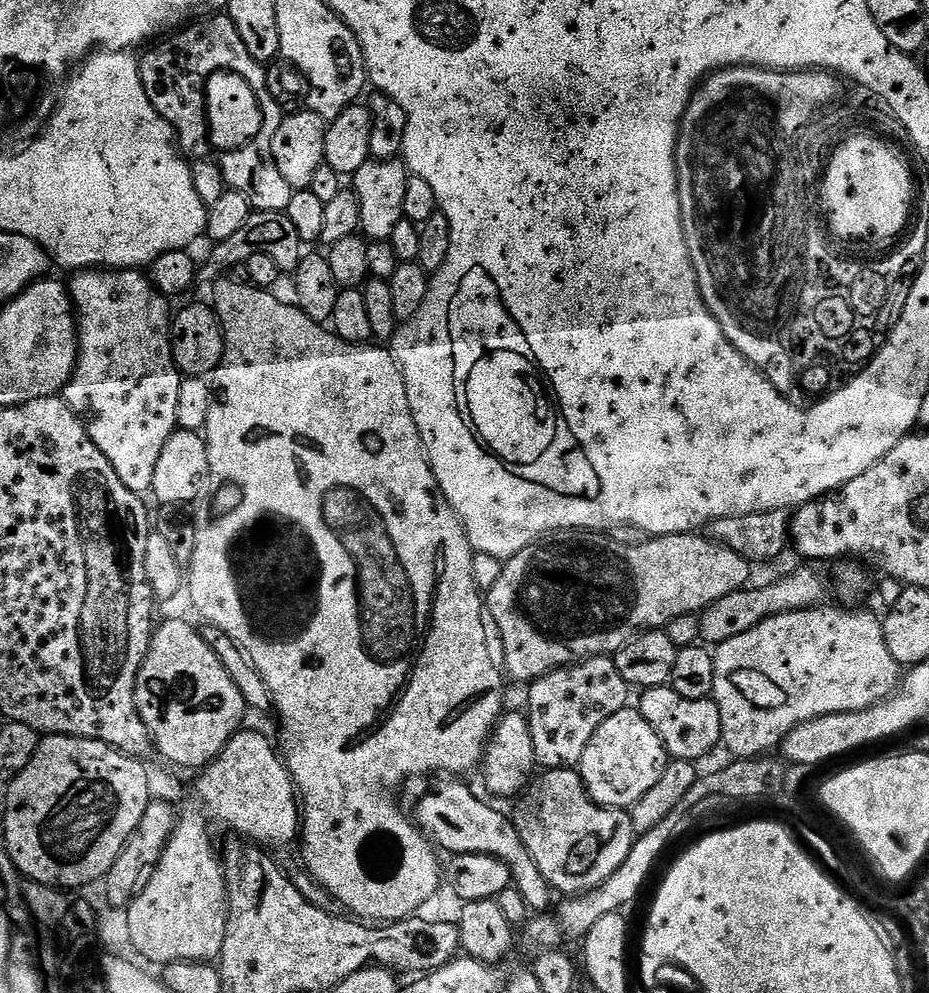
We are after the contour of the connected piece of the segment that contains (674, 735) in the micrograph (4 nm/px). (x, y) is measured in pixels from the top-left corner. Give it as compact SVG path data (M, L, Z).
M670 686L646 688L639 693L639 696L638 710L642 718L646 718L650 726L654 726L671 759L696 761L721 742L722 714L715 700L682 698L682 694L678 694Z

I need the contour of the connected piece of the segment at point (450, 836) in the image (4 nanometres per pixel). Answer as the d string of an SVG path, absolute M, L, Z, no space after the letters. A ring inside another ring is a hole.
M440 778L436 785L416 804L414 820L421 832L437 849L445 848L448 854L486 854L506 862L512 875L512 884L522 894L526 906L533 913L547 913L553 907L554 889L542 878L538 862L530 858L530 850L522 842L515 824L507 815L491 808L484 800L479 800L460 778Z

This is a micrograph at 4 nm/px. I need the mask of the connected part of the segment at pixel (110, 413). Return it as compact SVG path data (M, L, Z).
M80 270L71 281L67 281L66 287L69 296L72 297L72 307L76 317L78 329L78 351L76 353L76 369L72 371L72 377L68 379L68 384L62 393L62 399L76 411L81 418L86 418L88 433L106 454L106 458L114 466L114 474L122 478L122 482L131 492L137 494L151 493L154 482L154 469L158 466L158 458L162 455L162 446L171 438L172 433L177 431L176 419L178 418L178 386L182 379L182 373L177 368L172 357L172 333L170 331L170 311L168 312L169 301L152 284L151 279L140 270Z

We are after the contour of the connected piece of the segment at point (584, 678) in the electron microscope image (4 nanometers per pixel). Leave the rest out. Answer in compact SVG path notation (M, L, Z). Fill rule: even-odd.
M590 656L586 660L574 664L566 664L552 672L531 681L528 688L528 710L526 717L529 724L530 737L533 738L536 764L541 769L576 768L582 754L586 754L586 746L590 746L590 738L594 738L594 730L610 718L610 714L618 714L618 710L629 707L628 692L630 686L618 674L618 666L612 656Z

